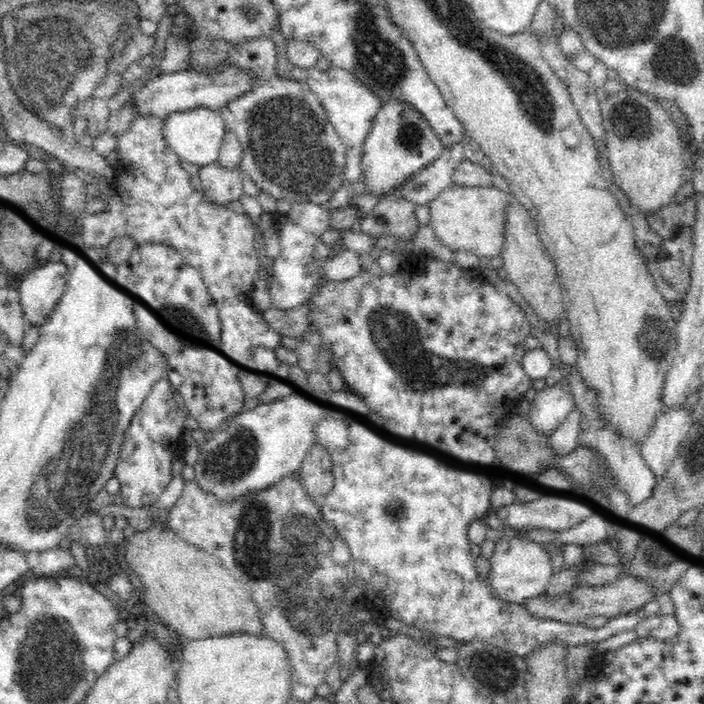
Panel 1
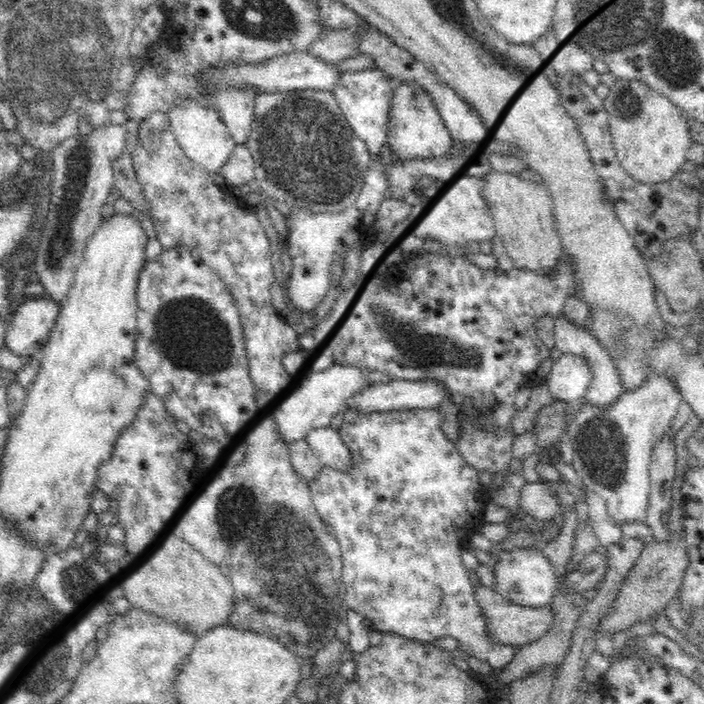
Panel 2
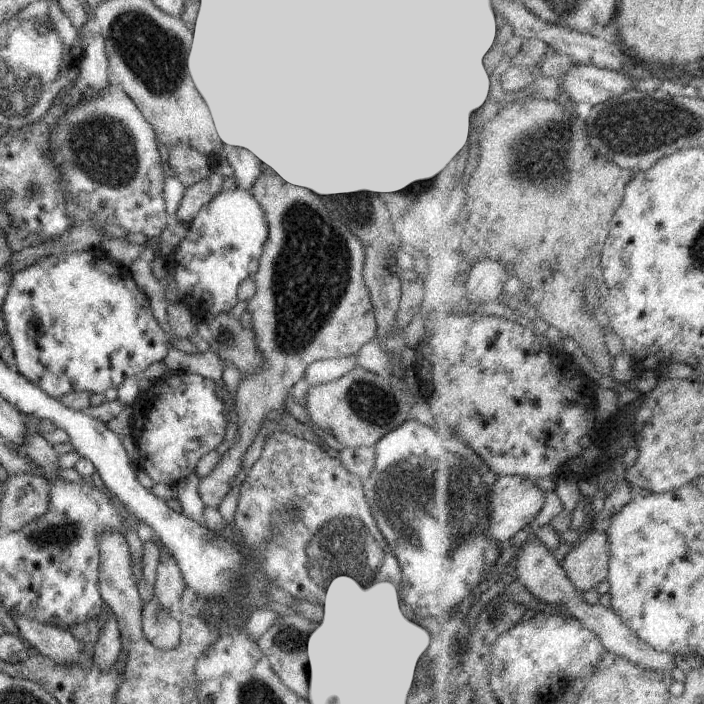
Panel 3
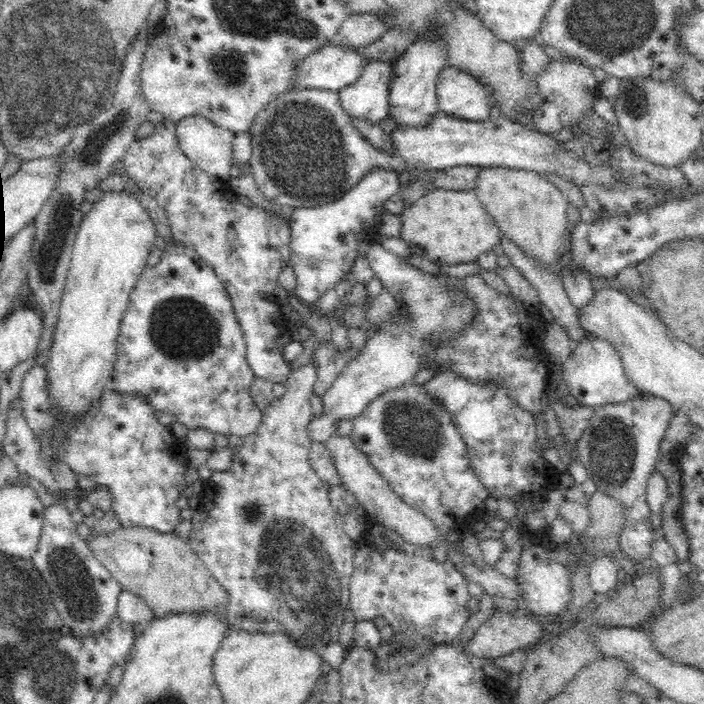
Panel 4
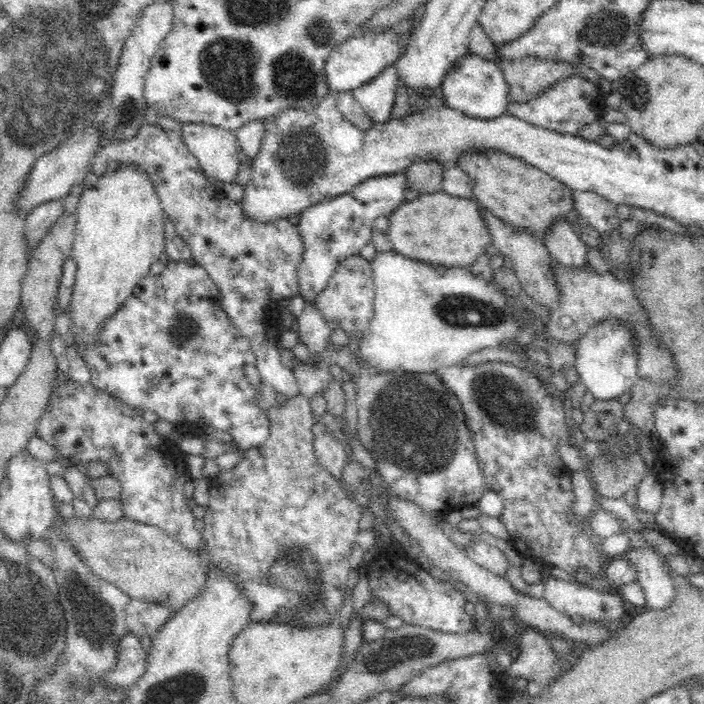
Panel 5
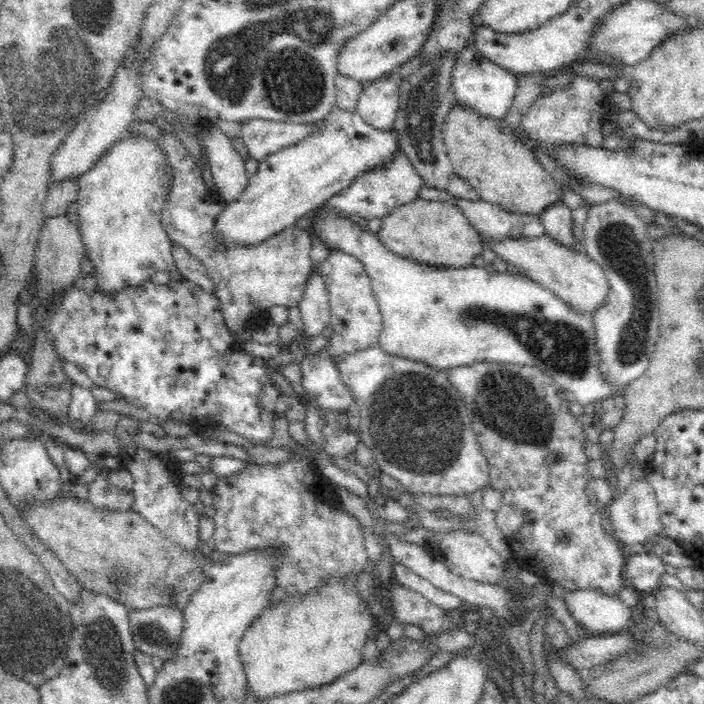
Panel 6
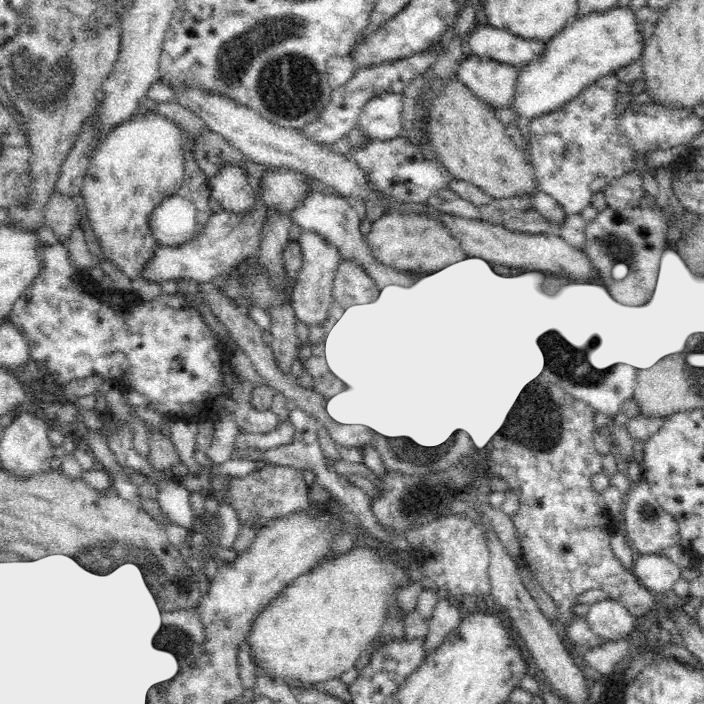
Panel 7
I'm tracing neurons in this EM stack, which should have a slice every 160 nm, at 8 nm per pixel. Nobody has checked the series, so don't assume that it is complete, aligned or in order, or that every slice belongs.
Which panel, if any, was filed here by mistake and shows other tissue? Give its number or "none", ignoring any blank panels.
3

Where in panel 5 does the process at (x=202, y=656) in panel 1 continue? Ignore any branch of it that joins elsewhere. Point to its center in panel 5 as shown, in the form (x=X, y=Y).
(x=270, y=668)

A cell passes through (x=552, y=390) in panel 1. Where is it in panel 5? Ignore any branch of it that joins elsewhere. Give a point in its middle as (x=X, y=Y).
(x=605, y=357)

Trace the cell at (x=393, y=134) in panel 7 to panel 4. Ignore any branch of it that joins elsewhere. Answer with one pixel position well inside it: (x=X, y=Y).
(x=366, y=99)

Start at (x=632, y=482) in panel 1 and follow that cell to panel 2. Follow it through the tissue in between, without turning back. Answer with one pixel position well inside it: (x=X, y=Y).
(x=604, y=390)

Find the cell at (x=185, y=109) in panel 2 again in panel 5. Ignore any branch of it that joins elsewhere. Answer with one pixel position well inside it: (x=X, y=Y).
(x=216, y=150)

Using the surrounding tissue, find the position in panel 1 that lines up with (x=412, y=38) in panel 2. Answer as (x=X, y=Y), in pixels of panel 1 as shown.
(x=402, y=35)

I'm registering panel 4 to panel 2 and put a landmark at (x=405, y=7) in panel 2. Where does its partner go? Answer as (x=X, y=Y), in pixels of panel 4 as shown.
(x=398, y=0)

